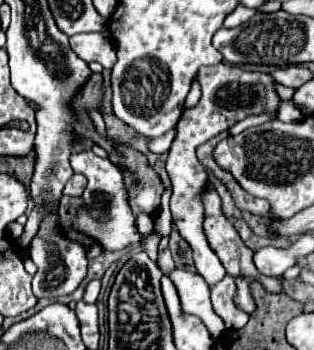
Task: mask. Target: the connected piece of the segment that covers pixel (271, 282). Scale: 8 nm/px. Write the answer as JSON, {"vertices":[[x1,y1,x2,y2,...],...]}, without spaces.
{"vertices":[[209,186,209,190,205,192,205,210,207,210,205,234,207,234,207,230,217,232,215,236,207,234,209,246,219,256,219,260,221,260,223,268,227,270,227,274,233,276,233,278,243,276,243,278,249,278,253,282,259,282,267,292,283,292,283,286,275,278,263,276,261,272,257,272,257,268,253,264,253,254,255,252,249,250,241,242,241,238,237,236,233,224,223,216,221,200,219,200,213,186]]}

